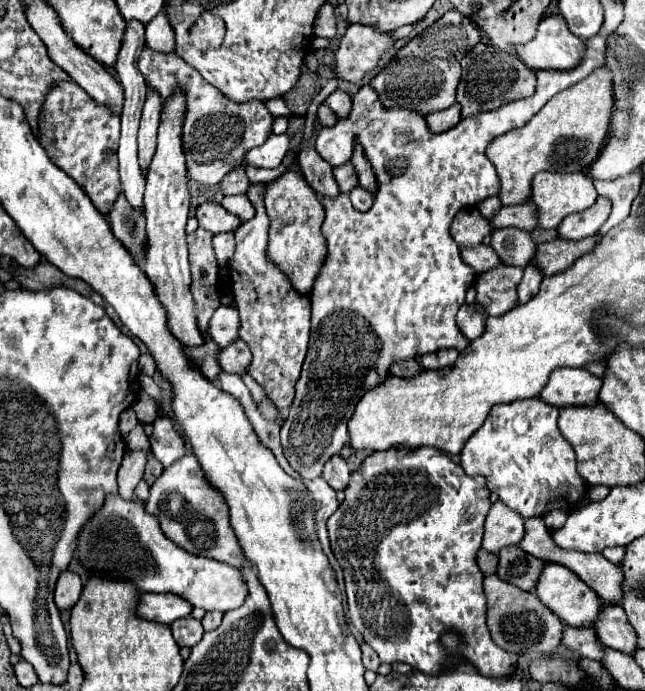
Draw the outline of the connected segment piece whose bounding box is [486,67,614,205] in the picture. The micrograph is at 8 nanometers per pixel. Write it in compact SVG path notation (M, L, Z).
M598 67L580 83L554 95L524 127L512 129L502 137L496 137L486 147L486 157L496 167L500 179L498 197L502 205L526 203L532 189L532 177L538 171L576 173L590 167L590 163L598 157L604 145L612 105L612 75L606 67Z

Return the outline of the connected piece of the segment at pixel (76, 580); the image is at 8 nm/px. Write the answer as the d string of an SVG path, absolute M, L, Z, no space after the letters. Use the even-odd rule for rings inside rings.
M64 571L58 577L56 591L54 591L54 599L56 599L58 609L72 609L78 603L82 589L84 589L82 579L72 571Z

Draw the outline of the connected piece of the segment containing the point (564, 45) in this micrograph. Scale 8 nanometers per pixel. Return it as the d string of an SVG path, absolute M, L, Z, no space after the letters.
M550 15L540 21L534 41L516 47L516 57L532 71L570 71L584 57L584 41L570 33L562 15Z

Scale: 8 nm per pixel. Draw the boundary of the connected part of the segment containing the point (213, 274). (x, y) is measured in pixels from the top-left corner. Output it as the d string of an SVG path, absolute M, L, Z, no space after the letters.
M196 229L194 233L190 233L188 251L190 251L190 271L192 271L190 291L196 303L198 327L202 333L206 333L212 313L220 307L218 263L212 247L212 233L206 229Z

